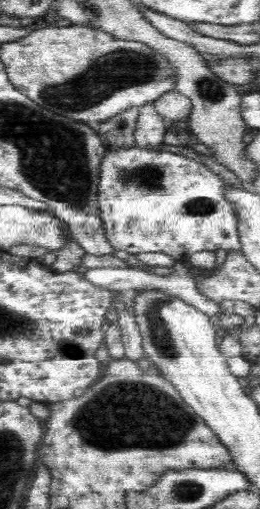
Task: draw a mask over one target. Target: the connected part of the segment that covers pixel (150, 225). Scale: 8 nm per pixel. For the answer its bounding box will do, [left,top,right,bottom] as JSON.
[98,146,242,262]

